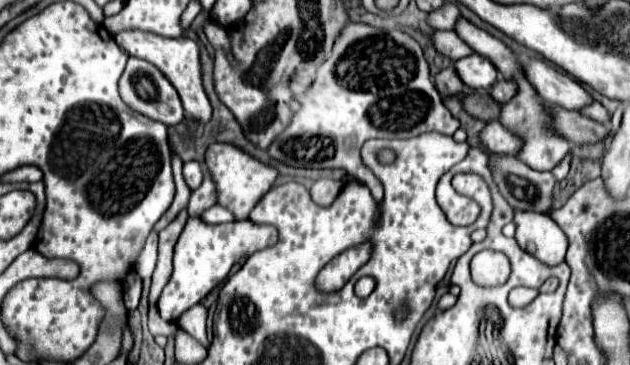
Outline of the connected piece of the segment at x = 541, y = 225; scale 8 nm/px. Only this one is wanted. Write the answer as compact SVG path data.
M517 211L513 221L517 225L515 239L521 249L547 265L559 265L565 259L567 237L549 215Z

